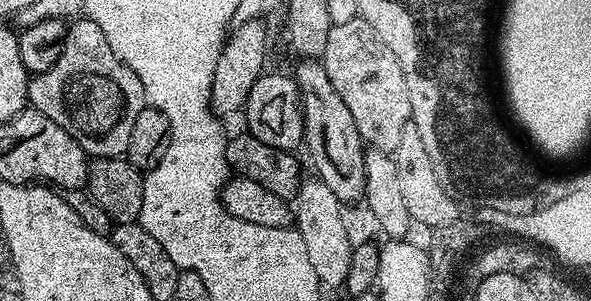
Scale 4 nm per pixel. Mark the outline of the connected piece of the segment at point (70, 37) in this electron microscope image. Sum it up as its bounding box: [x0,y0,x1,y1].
[28,19,146,159]

